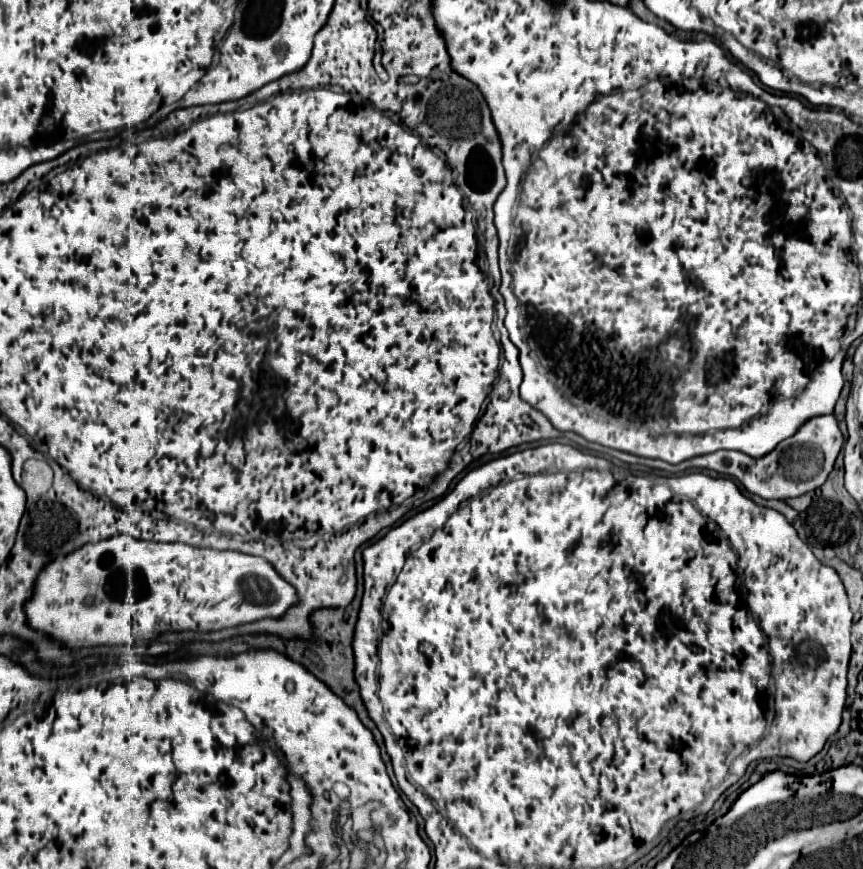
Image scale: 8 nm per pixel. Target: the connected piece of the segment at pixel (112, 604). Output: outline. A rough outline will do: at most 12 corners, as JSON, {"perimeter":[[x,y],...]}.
{"perimeter":[[128,534],[48,564],[26,618],[70,648],[282,616],[264,558]]}

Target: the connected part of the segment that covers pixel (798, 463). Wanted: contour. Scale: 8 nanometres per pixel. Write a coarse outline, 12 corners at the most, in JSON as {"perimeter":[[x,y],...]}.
{"perimeter":[[832,414],[810,420],[762,458],[738,450],[666,464],[590,450],[668,472],[714,470],[752,494],[794,498],[822,486],[842,432]]}

